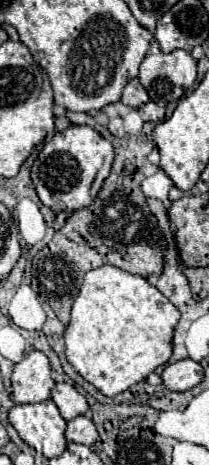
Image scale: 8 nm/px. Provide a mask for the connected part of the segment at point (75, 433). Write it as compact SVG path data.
M79 415L67 423L65 437L67 437L67 441L73 441L73 443L93 445L99 439L99 433L97 433L97 429L89 417Z

